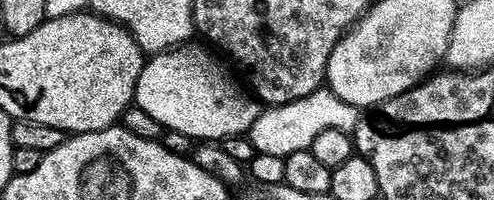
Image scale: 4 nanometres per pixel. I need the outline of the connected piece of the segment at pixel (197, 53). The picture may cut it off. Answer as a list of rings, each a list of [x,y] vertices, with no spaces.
[[[192,44],[153,53],[145,60],[138,75],[134,103],[142,107],[150,119],[158,119],[164,129],[182,131],[193,139],[223,139],[247,134],[254,119],[258,119],[261,102],[224,70],[221,58],[211,48]]]

